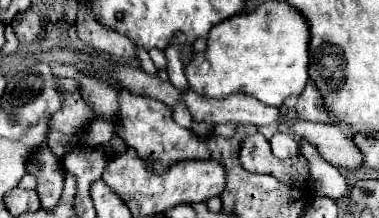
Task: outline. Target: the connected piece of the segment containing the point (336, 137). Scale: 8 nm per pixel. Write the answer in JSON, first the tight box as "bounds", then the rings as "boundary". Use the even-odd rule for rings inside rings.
{"bounds":[288,121,362,169],"boundary":[[[288,121],[290,131],[300,139],[308,139],[318,153],[328,161],[328,163],[336,163],[338,167],[352,167],[356,169],[362,161],[360,161],[360,151],[352,145],[350,135],[346,135],[346,131],[334,127],[334,125],[316,125],[316,123],[308,123],[308,121]]]}

